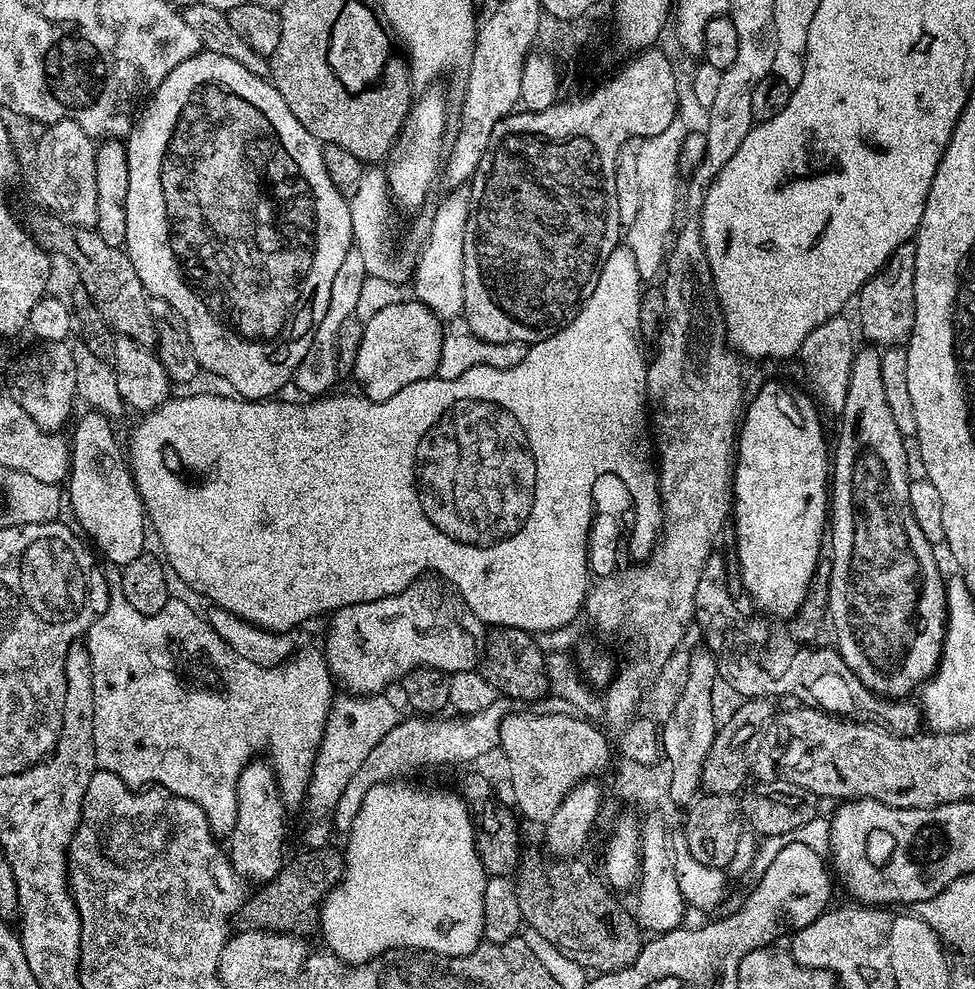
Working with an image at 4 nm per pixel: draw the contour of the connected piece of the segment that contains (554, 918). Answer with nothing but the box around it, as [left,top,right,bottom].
[516,856,642,973]

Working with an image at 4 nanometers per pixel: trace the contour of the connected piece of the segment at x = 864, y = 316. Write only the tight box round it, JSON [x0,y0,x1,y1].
[858,242,916,346]

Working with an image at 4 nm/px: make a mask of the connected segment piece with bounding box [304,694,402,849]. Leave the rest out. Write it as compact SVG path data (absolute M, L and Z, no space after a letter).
M340 694L333 699L332 709L328 715L328 721L324 727L324 737L320 743L320 749L316 751L316 761L312 767L312 777L308 779L308 794L306 805L308 809L304 812L304 840L309 849L329 847L328 840L334 833L334 810L338 806L338 798L342 798L342 790L346 790L346 785L350 783L350 778L358 774L358 769L362 767L362 762L366 762L366 757L394 726L398 726L402 719L402 713L396 709L396 704L392 700L387 700L387 695L377 694L375 696L357 696L355 694Z

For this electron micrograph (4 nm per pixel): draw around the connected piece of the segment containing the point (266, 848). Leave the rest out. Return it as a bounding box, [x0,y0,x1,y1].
[226,762,286,882]

